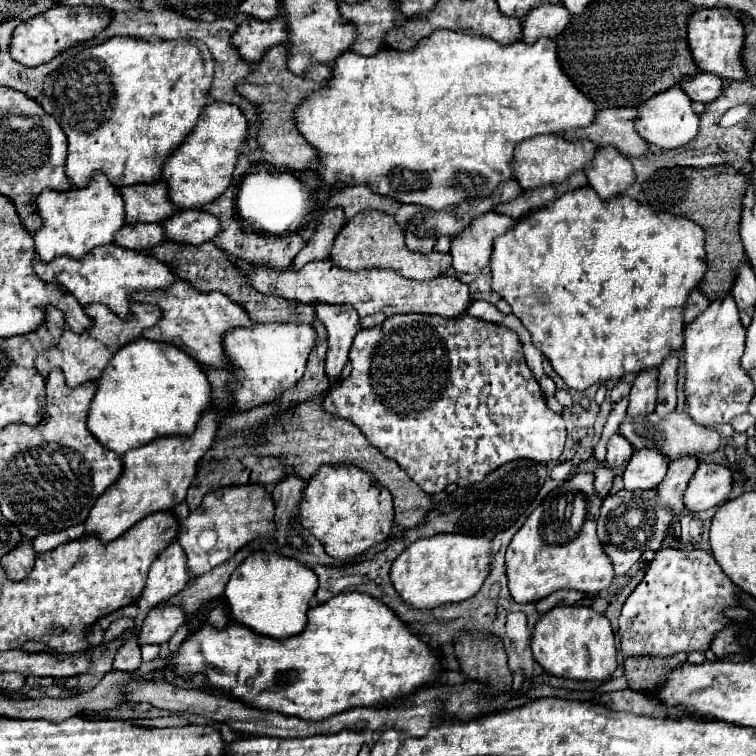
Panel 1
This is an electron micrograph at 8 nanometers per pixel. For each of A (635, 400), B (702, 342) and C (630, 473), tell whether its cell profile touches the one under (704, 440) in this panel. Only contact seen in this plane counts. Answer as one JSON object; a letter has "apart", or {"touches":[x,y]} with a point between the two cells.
{"A":{"touches":[639,416]},"B":{"touches":[695,421]},"C":{"touches":[656,449]}}

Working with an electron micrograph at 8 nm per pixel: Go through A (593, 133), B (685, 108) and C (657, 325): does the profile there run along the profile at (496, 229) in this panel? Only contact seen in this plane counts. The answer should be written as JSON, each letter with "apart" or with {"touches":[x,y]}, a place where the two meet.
{"A":"apart","B":"apart","C":{"touches":[494,240]}}

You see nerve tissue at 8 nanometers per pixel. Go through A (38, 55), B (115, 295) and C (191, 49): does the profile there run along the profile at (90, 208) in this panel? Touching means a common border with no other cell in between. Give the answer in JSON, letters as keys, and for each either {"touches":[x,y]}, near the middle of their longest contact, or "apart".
{"A":"apart","B":{"touches":[73,257]},"C":{"touches":[93,177]}}

